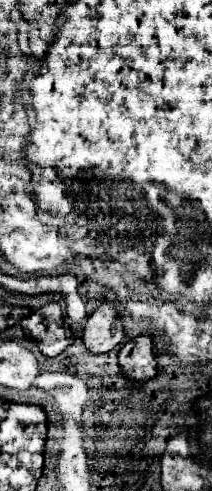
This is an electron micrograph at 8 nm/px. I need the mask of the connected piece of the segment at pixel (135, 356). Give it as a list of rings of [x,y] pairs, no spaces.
[[[138,336],[122,346],[118,352],[118,364],[124,376],[132,382],[144,382],[156,376],[156,356],[150,336]]]

